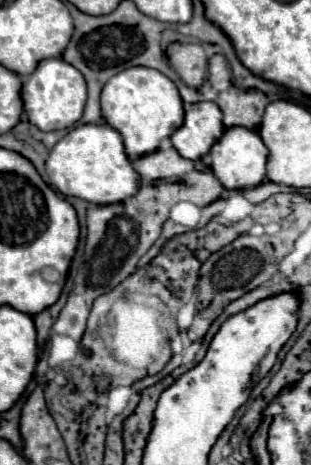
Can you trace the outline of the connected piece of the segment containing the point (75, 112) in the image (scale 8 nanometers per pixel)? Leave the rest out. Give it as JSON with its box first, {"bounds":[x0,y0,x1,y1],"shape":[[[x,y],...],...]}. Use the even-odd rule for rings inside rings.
{"bounds":[22,59,86,131],"shape":[[[44,59],[22,87],[22,101],[28,121],[40,131],[56,131],[72,127],[86,105],[86,81],[78,69],[62,59]]]}

